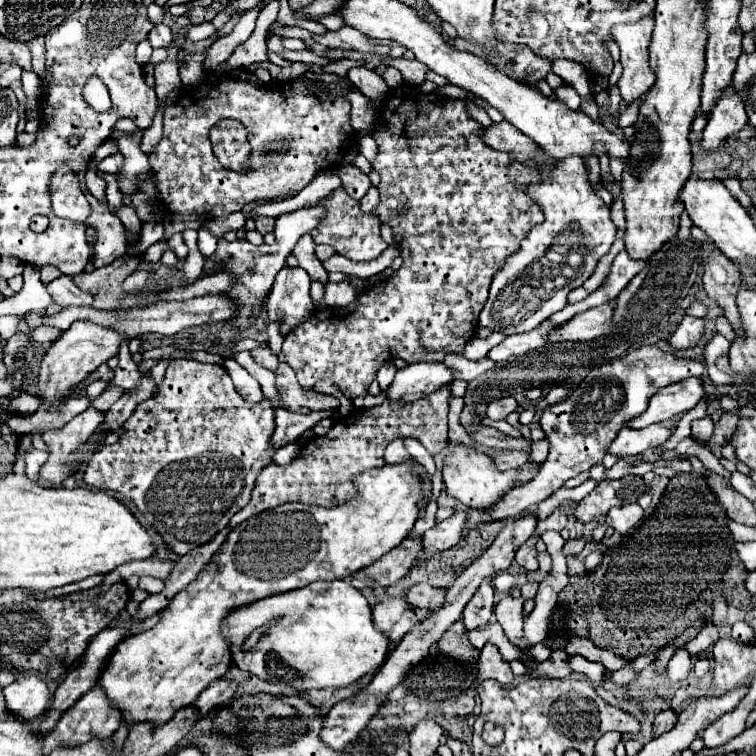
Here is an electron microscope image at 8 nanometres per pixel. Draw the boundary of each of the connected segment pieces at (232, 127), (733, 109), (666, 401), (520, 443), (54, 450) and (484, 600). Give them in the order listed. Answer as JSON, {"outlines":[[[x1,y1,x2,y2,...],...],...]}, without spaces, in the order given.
{"outlines":[[[221,120,211,132,213,152,219,162,235,172,245,172,245,160,249,158,247,132,237,120]],[[727,88,707,120,701,138,701,148,707,152,717,150,727,138,737,134,745,124,747,124,747,114,741,104,741,98,735,96,733,88]],[[685,378,681,382,669,384,649,400,649,408,641,416,629,420,625,426,639,430,657,422,667,422,673,416,685,414,695,408,703,396,705,388,699,378]],[[479,426,477,430,479,432,471,432,469,434,477,444,491,446,495,450,521,450,521,452,527,452,529,454,529,462,533,464,529,442,525,438,511,438,511,436,503,434,503,432,499,432,497,428,489,428,489,426]],[[87,408,83,414,75,416,61,430,47,430,43,440,49,450,49,460,39,470,39,480,47,482,53,488,61,488,63,482,73,474,71,454,77,452,97,426,105,420,105,414,95,408]],[[485,580,477,594,469,600,469,604,465,606,463,610,463,624,465,624,465,630,475,630,475,628,481,628,485,626,491,616,493,616,493,608,495,608,495,602,493,602,493,588,491,584]]]}

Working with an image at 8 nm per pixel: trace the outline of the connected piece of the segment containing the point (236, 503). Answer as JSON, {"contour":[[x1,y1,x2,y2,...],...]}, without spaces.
{"contour":[[171,360,159,392,135,408,131,418,123,424,125,432,115,444,105,444,93,452,83,480,87,486,113,490,129,498,147,518,149,526,161,534,165,546,177,556,183,556,189,550,207,544,229,524,231,516,249,502,261,468,273,462,273,412,267,398,259,404,243,400,223,366,195,360]]}

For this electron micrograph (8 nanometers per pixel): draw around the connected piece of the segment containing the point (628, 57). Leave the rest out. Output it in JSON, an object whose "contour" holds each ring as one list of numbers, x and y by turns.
{"contour":[[645,16,637,24,619,24,613,28,615,42,621,48,623,74,619,92,629,106,639,100,655,84,655,74,649,66,649,44,653,36,653,16]]}

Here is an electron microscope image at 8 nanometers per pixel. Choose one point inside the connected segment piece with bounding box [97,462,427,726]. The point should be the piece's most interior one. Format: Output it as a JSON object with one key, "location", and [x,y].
{"location":[149,676]}

